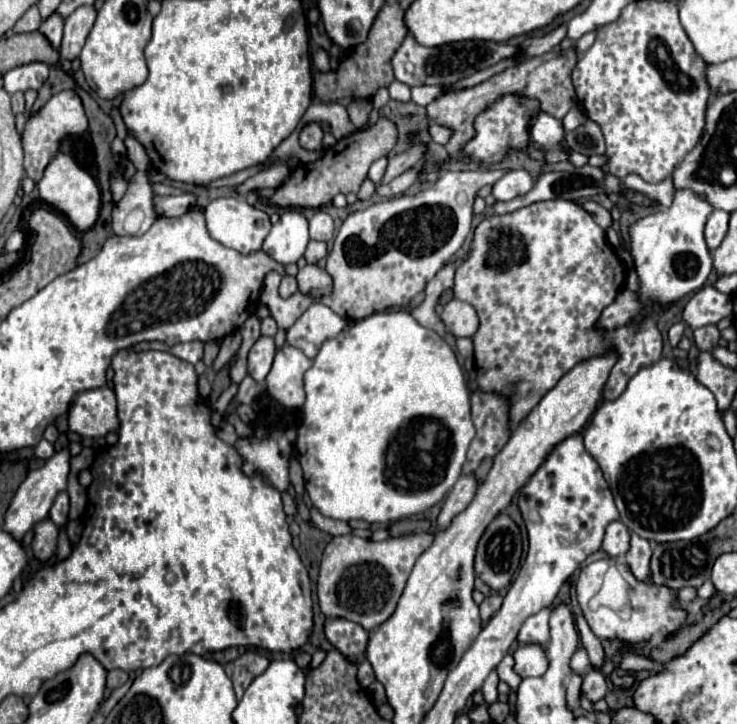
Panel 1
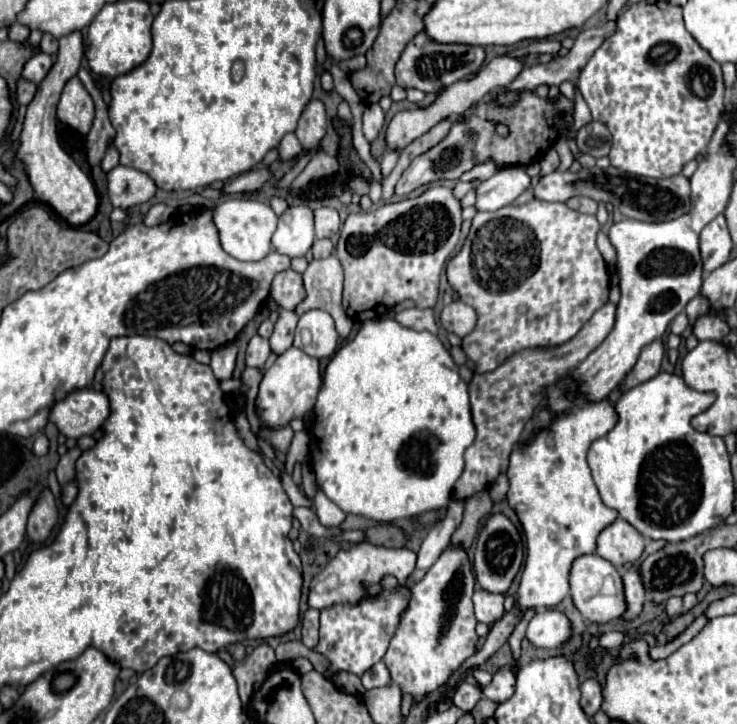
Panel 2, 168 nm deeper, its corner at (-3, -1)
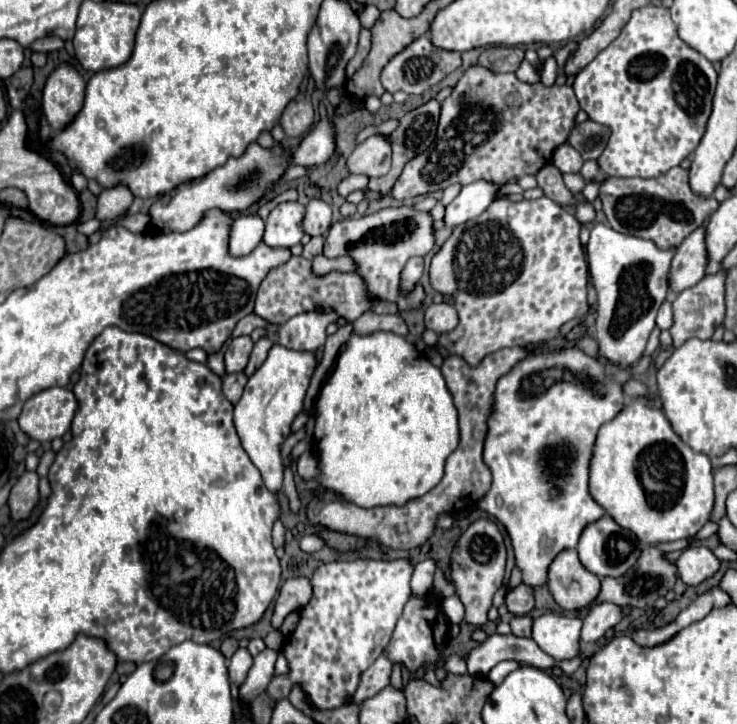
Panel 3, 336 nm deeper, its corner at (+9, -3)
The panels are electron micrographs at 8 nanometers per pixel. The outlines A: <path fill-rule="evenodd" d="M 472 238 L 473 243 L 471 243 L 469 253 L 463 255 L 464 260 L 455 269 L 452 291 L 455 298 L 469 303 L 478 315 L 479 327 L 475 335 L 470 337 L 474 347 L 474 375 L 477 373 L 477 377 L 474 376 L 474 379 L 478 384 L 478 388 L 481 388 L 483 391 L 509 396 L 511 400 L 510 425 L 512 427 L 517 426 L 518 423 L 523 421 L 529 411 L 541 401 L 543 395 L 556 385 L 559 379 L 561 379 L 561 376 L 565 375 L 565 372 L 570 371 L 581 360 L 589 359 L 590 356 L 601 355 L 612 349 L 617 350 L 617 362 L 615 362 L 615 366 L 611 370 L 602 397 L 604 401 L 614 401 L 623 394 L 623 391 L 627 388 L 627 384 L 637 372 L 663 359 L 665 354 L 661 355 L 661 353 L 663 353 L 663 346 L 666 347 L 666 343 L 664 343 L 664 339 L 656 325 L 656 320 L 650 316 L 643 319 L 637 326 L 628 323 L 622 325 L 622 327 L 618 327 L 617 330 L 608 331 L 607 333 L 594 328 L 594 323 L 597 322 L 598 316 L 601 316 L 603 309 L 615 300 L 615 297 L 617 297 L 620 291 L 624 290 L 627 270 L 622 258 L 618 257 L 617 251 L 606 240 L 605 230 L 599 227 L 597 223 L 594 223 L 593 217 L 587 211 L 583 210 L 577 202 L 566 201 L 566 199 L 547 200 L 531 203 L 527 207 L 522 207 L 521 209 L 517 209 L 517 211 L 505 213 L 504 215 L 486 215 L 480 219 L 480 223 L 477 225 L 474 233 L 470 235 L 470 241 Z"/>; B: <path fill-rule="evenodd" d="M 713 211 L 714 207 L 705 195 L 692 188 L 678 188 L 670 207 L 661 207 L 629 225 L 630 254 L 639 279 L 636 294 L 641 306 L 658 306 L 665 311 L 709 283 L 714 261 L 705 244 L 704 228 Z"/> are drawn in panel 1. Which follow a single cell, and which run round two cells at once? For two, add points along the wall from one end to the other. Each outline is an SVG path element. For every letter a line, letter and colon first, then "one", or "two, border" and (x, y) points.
A: one
B: one

